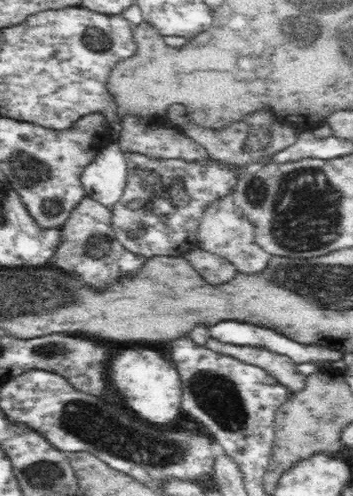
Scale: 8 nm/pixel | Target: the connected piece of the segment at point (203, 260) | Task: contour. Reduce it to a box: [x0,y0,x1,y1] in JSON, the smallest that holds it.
[185,246,237,284]

